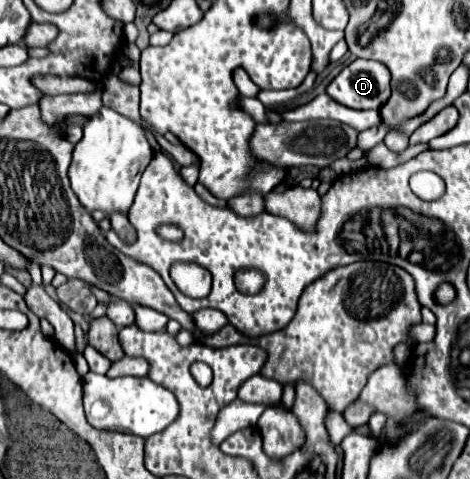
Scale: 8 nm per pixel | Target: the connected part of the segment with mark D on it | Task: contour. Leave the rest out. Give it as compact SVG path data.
M355 60L339 72L325 92L339 104L355 110L379 110L391 96L389 70L375 60Z

